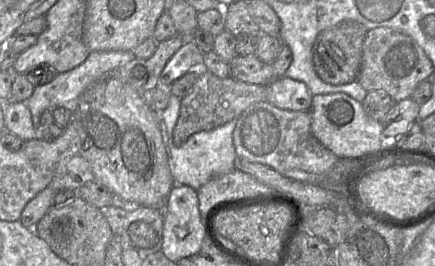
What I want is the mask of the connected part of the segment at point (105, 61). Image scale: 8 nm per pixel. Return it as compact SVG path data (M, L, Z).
M93 51L90 52L87 59L76 68L58 74L55 79L48 84L35 87L32 96L24 102L31 112L32 119L35 120L36 127L40 126L41 114L46 110L52 112L55 108L61 106L76 110L77 100L87 88L106 77L109 73L118 71L119 68L125 66L135 58L132 51Z

